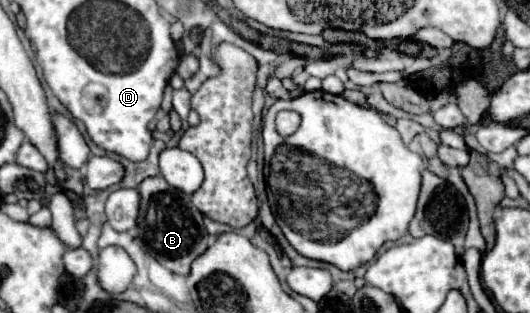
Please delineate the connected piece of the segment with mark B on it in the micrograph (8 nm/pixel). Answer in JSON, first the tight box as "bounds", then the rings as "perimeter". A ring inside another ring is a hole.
{"bounds":[138,176,210,276],"perimeter":[[[162,176],[146,178],[140,186],[140,212],[138,212],[138,230],[140,240],[146,246],[146,252],[156,258],[164,268],[170,268],[174,274],[188,276],[190,264],[202,256],[210,246],[210,234],[204,228],[204,216],[194,208],[188,194],[172,188]]]}

